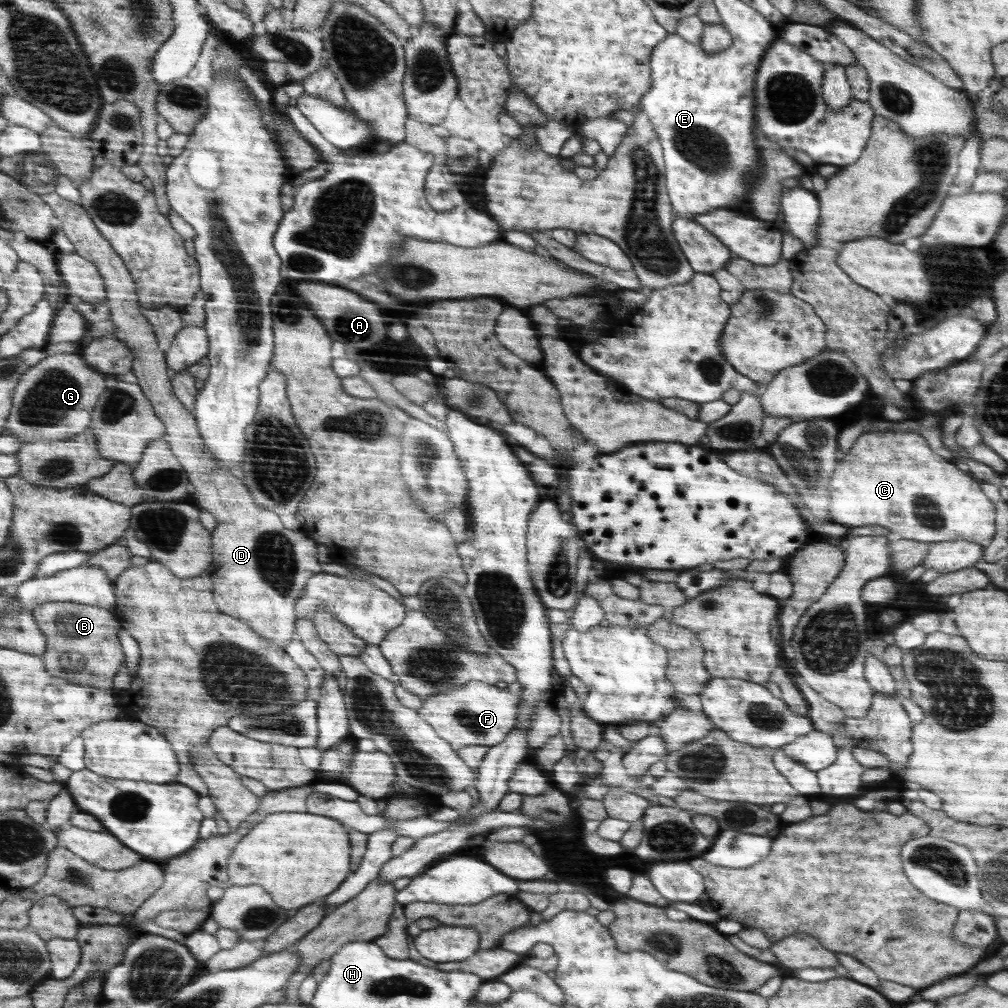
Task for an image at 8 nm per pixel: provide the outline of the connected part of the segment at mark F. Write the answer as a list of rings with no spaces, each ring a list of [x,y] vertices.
[[[473,681],[424,698],[417,713],[457,752],[466,746],[492,748],[500,744],[517,727],[517,706],[520,703],[521,696],[511,694],[505,685]]]

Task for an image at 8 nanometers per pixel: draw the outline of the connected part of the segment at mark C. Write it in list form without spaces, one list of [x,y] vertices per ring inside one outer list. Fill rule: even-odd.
[[[886,431],[886,432],[871,432],[864,433],[860,435],[857,440],[854,442],[854,446],[846,452],[846,458],[842,458],[842,468],[838,464],[838,468],[834,470],[834,476],[830,476],[830,484],[828,487],[828,492],[830,494],[830,502],[827,511],[829,512],[829,518],[831,522],[844,524],[846,526],[866,526],[878,524],[878,526],[885,526],[891,531],[890,540],[912,540],[916,542],[923,543],[941,543],[946,541],[953,540],[967,540],[970,542],[975,542],[981,544],[985,547],[994,536],[996,532],[995,527],[995,506],[993,502],[986,498],[984,492],[982,492],[979,482],[974,482],[974,478],[968,474],[966,471],[962,471],[956,467],[954,462],[947,461],[940,455],[934,453],[926,439],[916,432],[895,432],[895,431]]]

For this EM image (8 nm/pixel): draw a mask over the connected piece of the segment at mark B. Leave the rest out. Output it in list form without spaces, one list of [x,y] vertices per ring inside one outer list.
[[[54,601],[54,602],[43,602],[42,604],[36,606],[36,608],[33,608],[31,611],[33,612],[33,616],[37,621],[37,623],[39,624],[39,627],[42,628],[42,632],[45,634],[47,638],[47,651],[45,652],[45,654],[41,655],[41,658],[42,660],[46,660],[46,662],[44,662],[44,664],[46,664],[45,667],[47,669],[50,668],[50,670],[48,671],[51,674],[53,674],[55,677],[62,678],[74,684],[92,685],[93,687],[104,690],[112,688],[112,678],[116,676],[118,668],[120,668],[120,666],[123,665],[122,662],[124,662],[124,651],[122,650],[122,645],[117,633],[122,628],[122,626],[120,625],[120,622],[114,615],[112,609],[107,609],[98,605],[94,606],[79,602]]]

